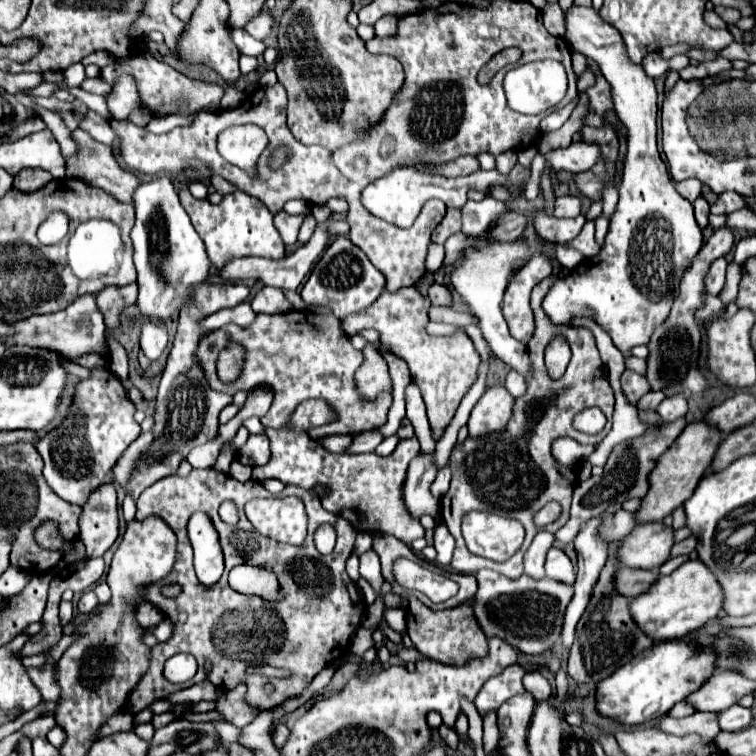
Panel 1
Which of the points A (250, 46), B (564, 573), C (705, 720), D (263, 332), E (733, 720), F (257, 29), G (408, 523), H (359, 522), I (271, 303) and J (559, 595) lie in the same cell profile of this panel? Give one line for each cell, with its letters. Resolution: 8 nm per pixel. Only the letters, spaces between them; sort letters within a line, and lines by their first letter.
A
B
C
D
E
F
G H
I
J

